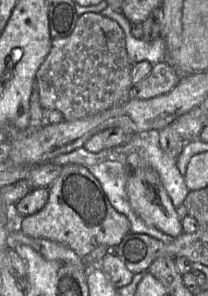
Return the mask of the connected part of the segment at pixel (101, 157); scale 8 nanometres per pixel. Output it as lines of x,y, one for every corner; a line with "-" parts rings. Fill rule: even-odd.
149,130
134,134
127,143
107,148
96,153
92,153
87,151
84,147
80,147
70,153
59,155
48,163
59,166
66,164
78,164
88,169
101,184
101,187
111,205
129,220
130,233
146,234
164,243
170,243
175,239
145,223
132,210
126,192
126,182
132,171
143,167
152,167
159,173
163,186
171,198
175,208
184,204
190,190
185,183
184,176
178,169
177,158
170,156
161,148
159,143
159,131

